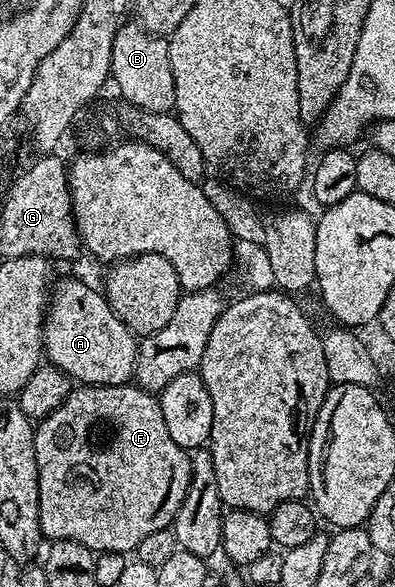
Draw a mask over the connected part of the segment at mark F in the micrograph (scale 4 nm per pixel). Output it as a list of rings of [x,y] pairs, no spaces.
[[[79,384],[47,417],[37,422],[34,431],[34,450],[36,451],[36,467],[38,468],[38,490],[40,491],[40,531],[47,542],[75,541],[84,547],[94,550],[95,554],[120,553],[130,555],[146,535],[173,526],[176,511],[180,511],[180,503],[184,503],[184,495],[190,486],[190,453],[172,443],[172,435],[168,435],[168,427],[164,425],[164,411],[160,409],[157,396],[139,389],[137,384],[124,385],[84,385]]]

